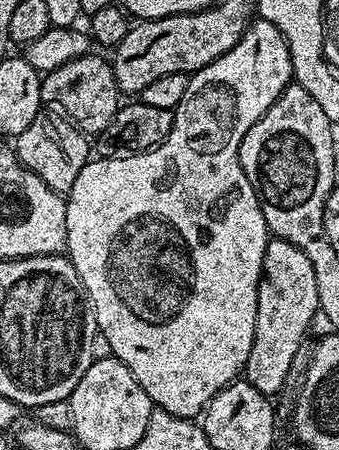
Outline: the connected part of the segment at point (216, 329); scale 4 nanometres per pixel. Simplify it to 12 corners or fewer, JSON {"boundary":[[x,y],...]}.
{"boundary":[[280,28],[189,75],[158,146],[86,163],[66,249],[157,409],[245,371],[268,241],[242,138]]}

